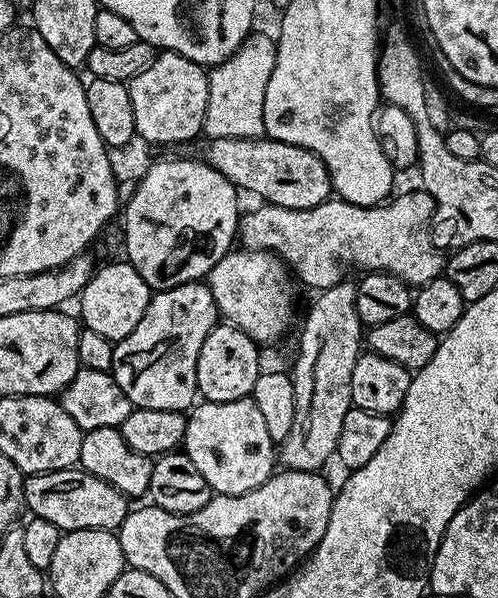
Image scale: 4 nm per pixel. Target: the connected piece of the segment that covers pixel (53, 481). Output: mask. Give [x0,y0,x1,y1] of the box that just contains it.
[23,470,131,532]

